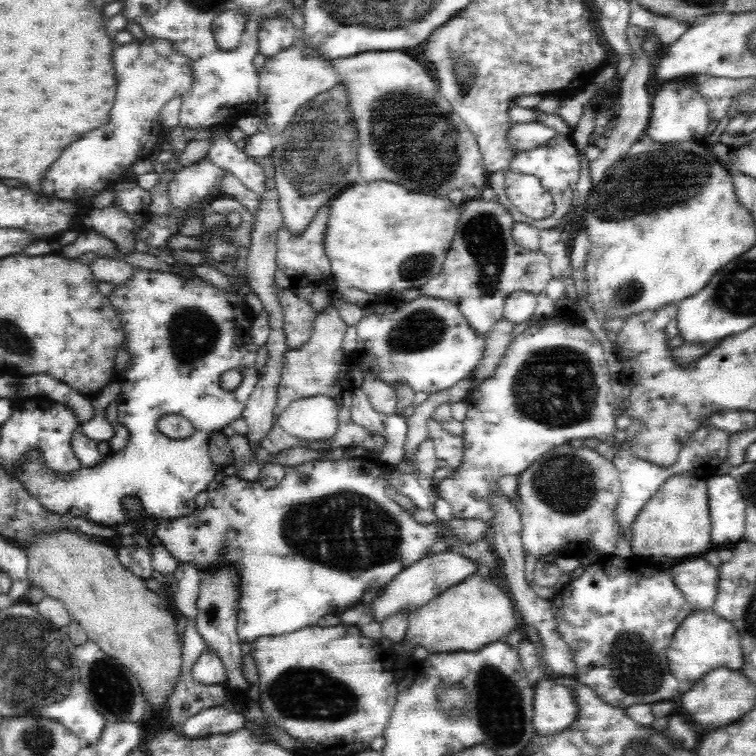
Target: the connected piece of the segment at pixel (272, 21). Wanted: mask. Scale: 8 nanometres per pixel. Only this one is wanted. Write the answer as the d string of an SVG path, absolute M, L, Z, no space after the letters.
M269 18L260 24L258 38L259 53L267 59L290 49L296 42L296 30L287 18Z

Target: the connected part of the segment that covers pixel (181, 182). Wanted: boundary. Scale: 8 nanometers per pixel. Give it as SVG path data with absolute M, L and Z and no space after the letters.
M207 156L174 172L174 178L167 187L172 206L188 208L197 205L210 188L220 186L223 173Z

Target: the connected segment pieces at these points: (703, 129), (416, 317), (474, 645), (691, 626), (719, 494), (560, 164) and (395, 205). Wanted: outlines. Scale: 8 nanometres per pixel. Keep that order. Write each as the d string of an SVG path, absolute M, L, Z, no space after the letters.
M675 79L658 90L652 98L652 118L645 131L645 138L659 144L672 144L672 142L702 142L708 136L707 127L710 124L707 102L681 79Z
M421 294L410 302L401 300L384 308L374 306L365 312L355 327L358 367L364 375L382 378L382 381L386 381L394 390L398 381L406 381L415 393L434 394L448 390L457 382L474 377L473 373L485 352L485 335L477 336L459 308L450 300L443 298Z
M476 573L466 578L464 582L458 582L456 586L447 588L431 602L418 607L418 610L408 614L407 619L409 625L403 643L412 647L412 650L416 646L424 646L429 654L474 652L492 642L504 640L509 632L519 630L520 626L520 617L514 610L513 601L508 593L493 578L484 578Z
M714 610L694 611L678 626L671 643L666 649L667 661L671 673L678 679L679 695L683 695L710 670L729 668L740 670L744 664L739 632L730 621L720 618Z
M729 475L706 480L709 494L711 540L718 546L736 544L745 534L745 500Z
M558 135L552 140L548 140L546 144L533 148L530 151L521 152L518 156L514 157L514 160L510 162L508 170L518 174L531 174L540 179L542 187L546 189L552 195L552 201L554 201L554 214L544 218L542 220L534 220L528 218L519 211L508 198L508 194L505 191L505 171L498 171L489 173L490 188L493 188L496 193L495 200L498 200L502 206L505 206L512 215L515 222L522 222L534 226L538 230L544 229L558 229L565 228L567 224L568 213L572 210L572 202L574 201L574 192L577 186L577 180L579 179L580 172L580 155L578 149L572 139L569 136Z
M377 180L359 182L346 187L329 202L329 224L326 226L324 249L331 263L331 282L354 286L368 294L388 295L393 290L420 288L442 270L452 246L461 206L454 205L444 195L414 194L398 183Z

